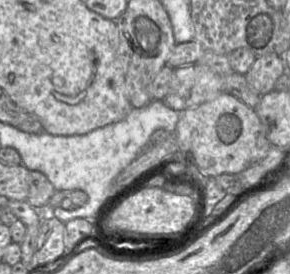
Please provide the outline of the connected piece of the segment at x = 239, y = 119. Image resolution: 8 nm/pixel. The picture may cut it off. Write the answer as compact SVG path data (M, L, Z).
M228 92L184 110L177 123L175 137L178 149L189 153L206 177L238 174L265 158L272 147L255 110Z

